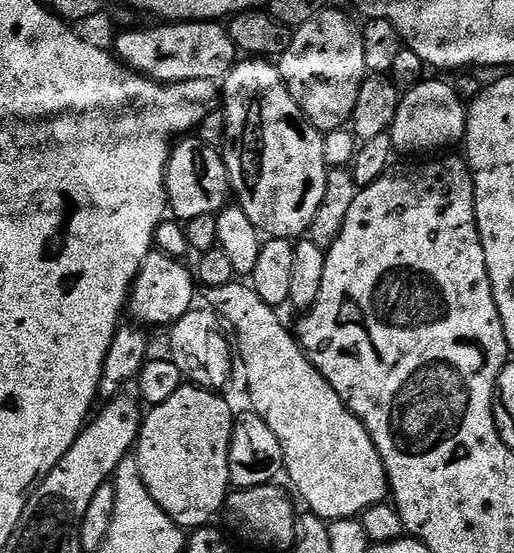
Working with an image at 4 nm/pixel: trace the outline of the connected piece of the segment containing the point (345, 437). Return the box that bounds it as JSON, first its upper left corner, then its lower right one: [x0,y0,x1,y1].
[204,280,390,520]

